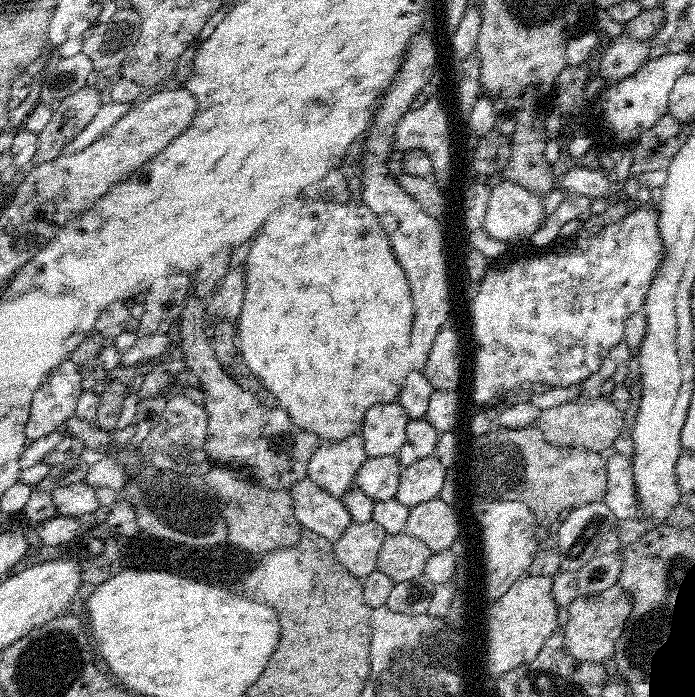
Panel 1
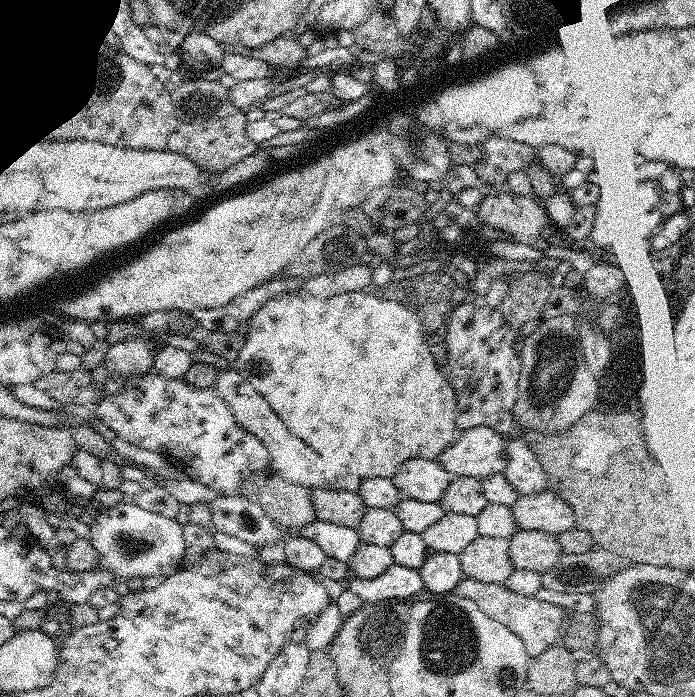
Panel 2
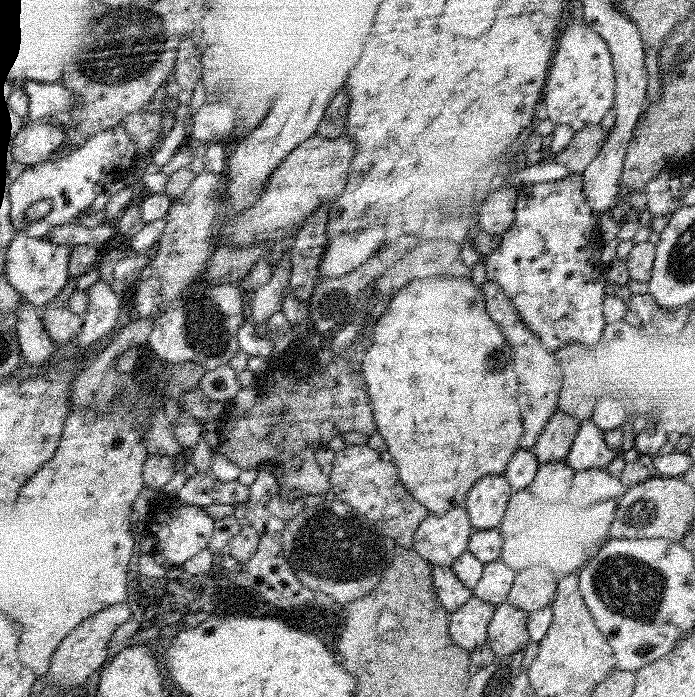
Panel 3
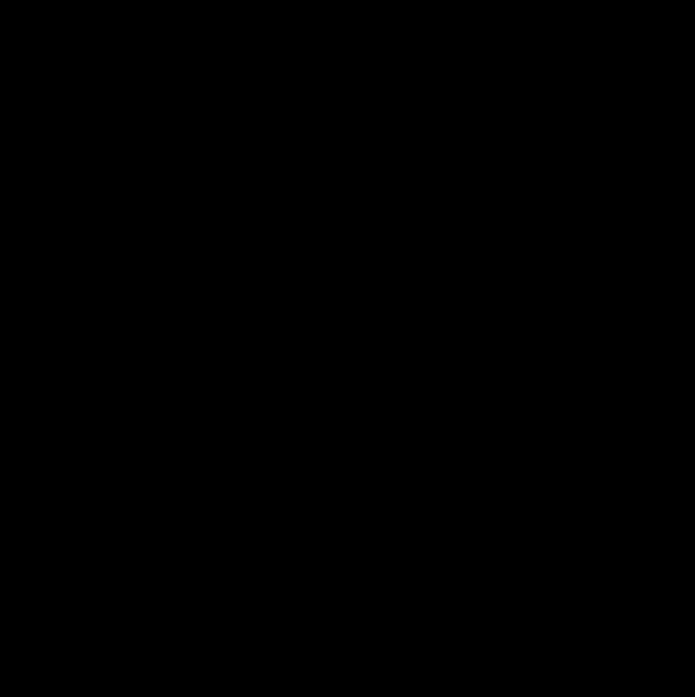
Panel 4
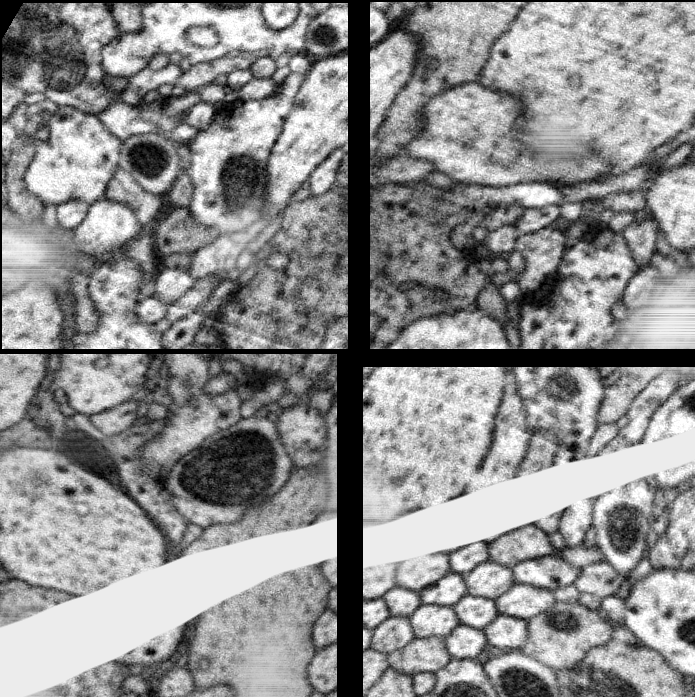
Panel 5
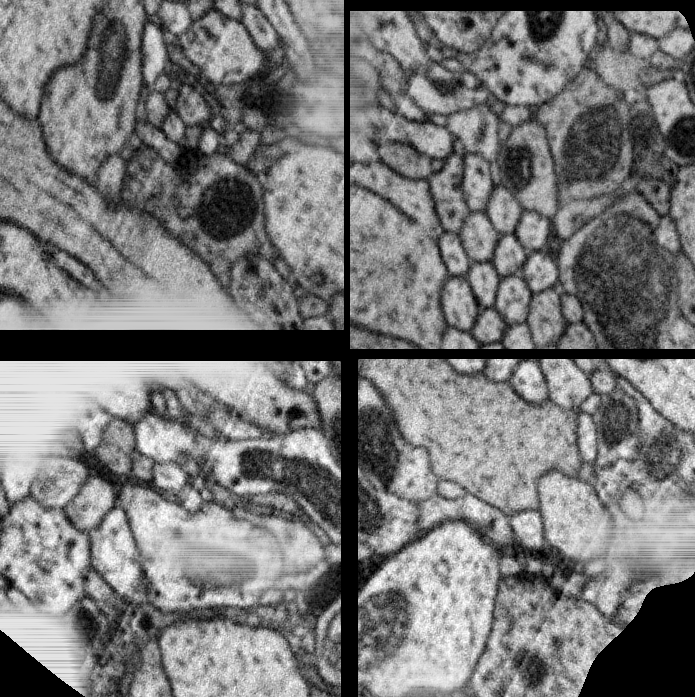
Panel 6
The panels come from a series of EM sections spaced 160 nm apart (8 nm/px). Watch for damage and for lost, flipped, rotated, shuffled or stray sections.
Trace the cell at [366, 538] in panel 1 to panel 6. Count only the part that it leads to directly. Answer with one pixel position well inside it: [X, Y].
[570, 387]

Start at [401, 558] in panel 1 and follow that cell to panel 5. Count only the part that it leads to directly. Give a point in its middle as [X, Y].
[392, 693]

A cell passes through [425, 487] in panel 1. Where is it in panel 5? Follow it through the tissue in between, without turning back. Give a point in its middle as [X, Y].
[430, 621]

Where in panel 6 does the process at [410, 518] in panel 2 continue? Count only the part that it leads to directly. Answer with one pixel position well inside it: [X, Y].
[484, 278]

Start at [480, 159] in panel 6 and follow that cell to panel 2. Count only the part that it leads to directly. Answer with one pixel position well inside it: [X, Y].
[336, 542]

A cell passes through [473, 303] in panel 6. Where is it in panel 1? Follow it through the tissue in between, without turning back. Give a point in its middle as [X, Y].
[384, 435]

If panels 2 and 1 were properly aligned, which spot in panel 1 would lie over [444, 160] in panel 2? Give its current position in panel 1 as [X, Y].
[99, 321]

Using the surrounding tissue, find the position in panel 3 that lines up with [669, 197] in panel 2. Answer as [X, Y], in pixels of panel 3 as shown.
[158, 559]

